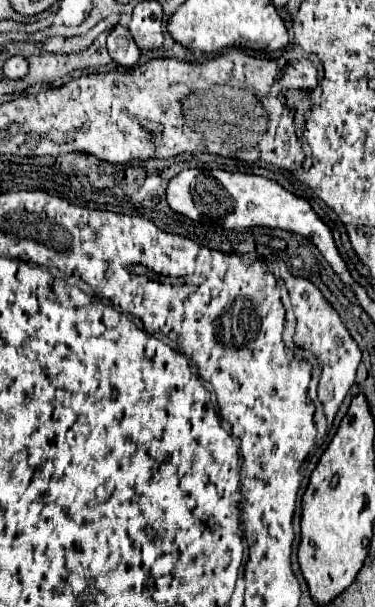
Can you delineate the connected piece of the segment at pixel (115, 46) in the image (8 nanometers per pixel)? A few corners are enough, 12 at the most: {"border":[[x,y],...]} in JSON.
{"border":[[125,25],[111,29],[107,49],[121,67],[141,57]]}

